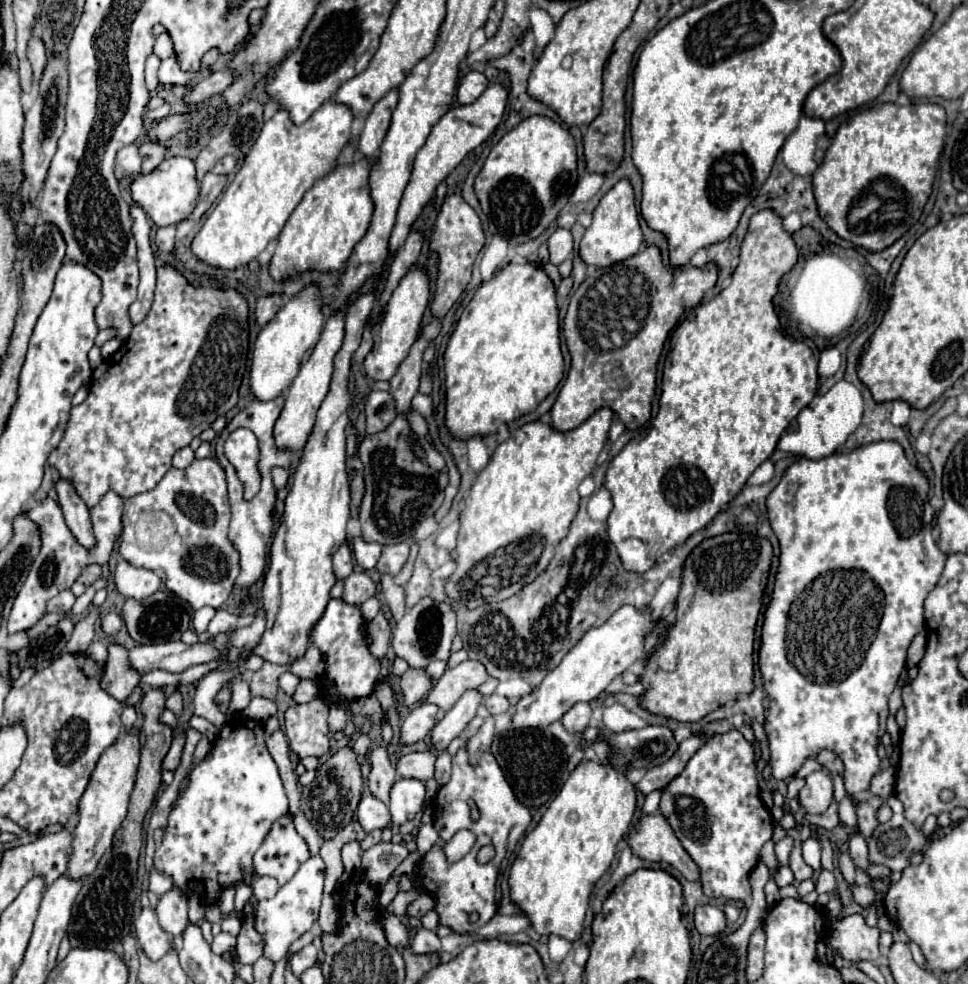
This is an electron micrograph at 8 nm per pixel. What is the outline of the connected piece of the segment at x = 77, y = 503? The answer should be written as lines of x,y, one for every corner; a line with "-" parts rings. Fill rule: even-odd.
59,479
55,485
55,491
59,495
59,505
63,509
65,521
77,541
91,549
95,545
95,539
91,535
91,521
89,521
89,509
85,507
85,501
77,495
73,483
69,479

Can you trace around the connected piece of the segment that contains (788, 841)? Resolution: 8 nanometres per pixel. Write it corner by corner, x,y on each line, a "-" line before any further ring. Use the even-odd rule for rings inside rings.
783,837
781,841
777,841
775,845
775,855
777,855
777,861
779,861
779,867
789,867
789,855
793,851
793,837

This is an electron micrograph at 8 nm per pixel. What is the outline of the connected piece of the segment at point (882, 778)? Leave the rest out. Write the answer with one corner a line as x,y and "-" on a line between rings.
887,767
887,769
879,771
879,773
873,777
869,791
873,791
873,793
877,793
879,797
887,799
887,797
893,795
893,785
895,785
895,769
893,769
893,767

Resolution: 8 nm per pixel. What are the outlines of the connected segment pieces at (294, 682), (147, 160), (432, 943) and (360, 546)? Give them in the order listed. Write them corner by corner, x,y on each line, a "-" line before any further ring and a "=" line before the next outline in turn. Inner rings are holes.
285,673
285,675
281,675
281,679
279,679
279,687
281,687
289,697
295,695
299,683
301,683
301,679
299,679
297,675
293,675
293,673
=
143,141
139,145
139,155
143,159
141,173
147,175
149,171
153,171
157,167
157,163
163,161
163,145
157,141
=
423,929
423,931
415,933
411,949
413,949
413,953
435,953
441,949
441,941
435,931
=
355,537
353,539
353,555
355,555
355,561
361,569
373,569
379,555
381,555
381,545
377,543
365,543
361,537

